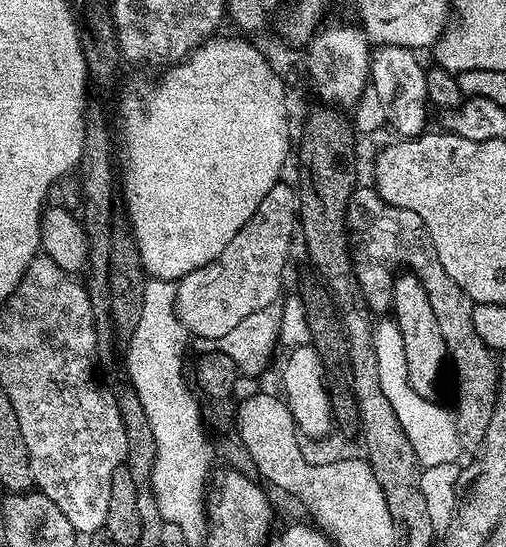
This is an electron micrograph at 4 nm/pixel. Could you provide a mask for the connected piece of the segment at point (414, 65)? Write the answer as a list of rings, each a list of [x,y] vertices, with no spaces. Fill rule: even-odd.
[[[380,45],[370,54],[369,74],[372,89],[383,104],[386,124],[403,139],[415,139],[426,130],[427,98],[426,68],[416,58],[416,52],[394,45]]]

